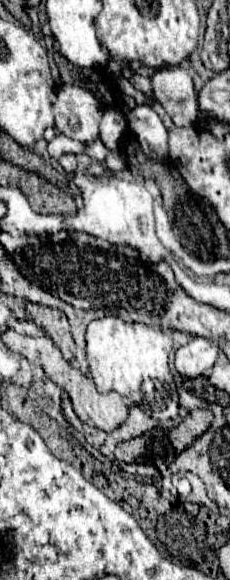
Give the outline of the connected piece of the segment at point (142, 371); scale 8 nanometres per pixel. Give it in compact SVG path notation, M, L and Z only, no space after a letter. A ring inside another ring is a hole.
M106 315L88 325L86 343L90 373L100 393L116 391L130 405L144 407L158 421L178 417L178 389L168 369L168 355L172 351L170 335L142 323L128 325L116 315Z

